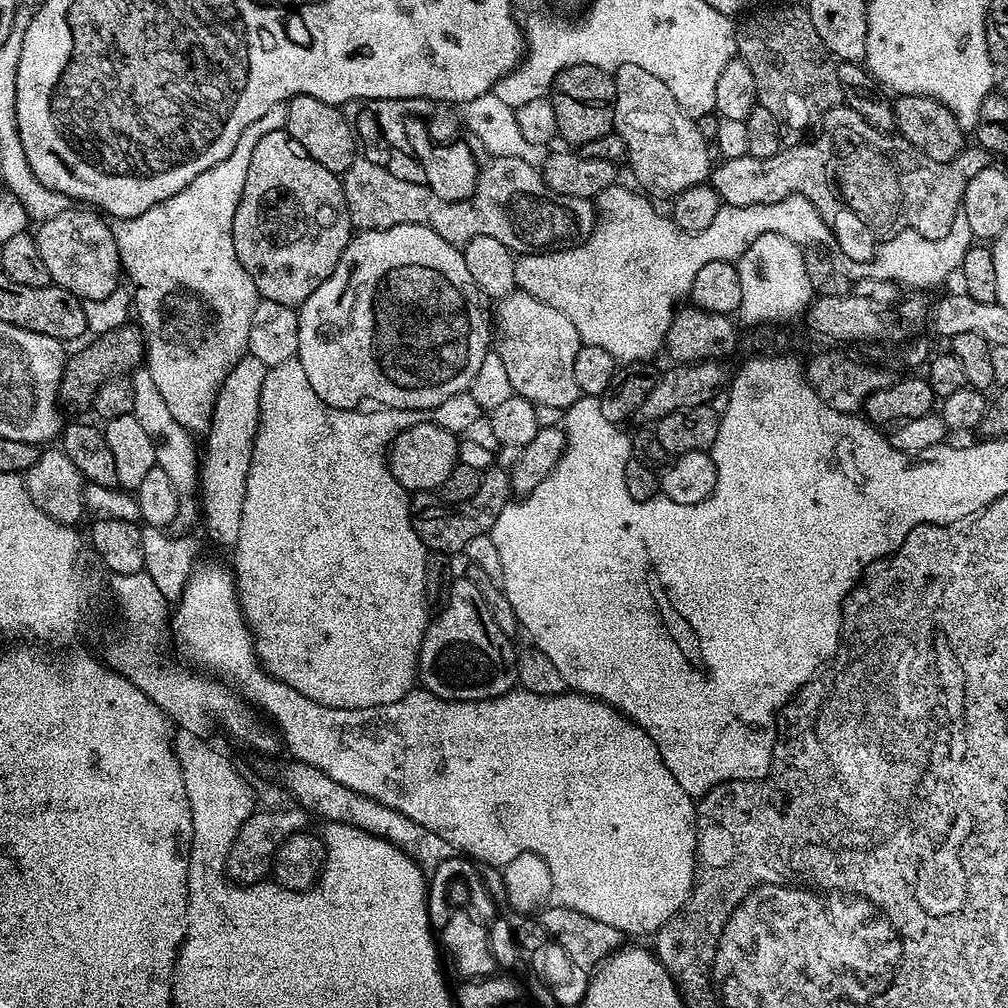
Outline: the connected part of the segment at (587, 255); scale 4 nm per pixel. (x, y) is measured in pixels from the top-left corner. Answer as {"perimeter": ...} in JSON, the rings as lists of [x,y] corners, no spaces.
{"perimeter":[[[611,184],[595,197],[594,208],[599,220],[587,238],[581,239],[575,246],[565,247],[568,248],[565,252],[540,250],[532,254],[536,256],[521,255],[514,266],[514,278],[519,291],[538,298],[546,306],[554,306],[554,310],[562,310],[562,314],[574,322],[574,330],[578,330],[583,343],[602,346],[602,350],[606,350],[606,354],[610,354],[617,362],[648,362],[659,348],[661,351],[665,347],[670,322],[681,303],[679,300],[691,293],[694,278],[702,266],[715,260],[739,260],[750,242],[754,242],[754,238],[762,238],[762,234],[782,234],[782,238],[790,238],[790,242],[806,246],[806,220],[810,220],[812,230],[832,234],[821,209],[809,197],[799,194],[779,200],[777,204],[745,208],[722,206],[706,230],[687,232],[678,227],[671,215],[664,213],[663,216],[647,195],[639,191],[631,192],[623,188],[622,184]]]}

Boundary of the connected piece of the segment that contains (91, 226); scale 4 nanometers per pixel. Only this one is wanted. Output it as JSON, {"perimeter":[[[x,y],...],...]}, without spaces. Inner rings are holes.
{"perimeter":[[[69,210],[62,214],[43,221],[38,230],[35,229],[36,245],[38,254],[42,254],[42,262],[46,262],[46,270],[50,274],[52,283],[58,288],[64,288],[70,294],[74,294],[81,302],[90,300],[101,300],[106,298],[106,294],[114,294],[116,288],[122,284],[122,269],[120,266],[120,255],[116,239],[112,237],[112,229],[106,223],[99,220],[99,215],[93,214],[88,210],[75,212]]]}

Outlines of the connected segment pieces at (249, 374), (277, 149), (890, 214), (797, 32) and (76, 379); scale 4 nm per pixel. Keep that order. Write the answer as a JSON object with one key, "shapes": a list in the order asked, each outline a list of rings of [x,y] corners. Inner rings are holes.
{"shapes":[[[[251,354],[244,356],[230,370],[226,382],[222,382],[216,405],[212,411],[212,424],[206,433],[208,449],[203,449],[198,485],[198,504],[202,509],[202,524],[208,536],[227,550],[235,549],[238,529],[242,523],[242,501],[246,499],[246,474],[250,470],[250,458],[256,431],[260,425],[260,399],[262,382],[268,368]]],[[[287,130],[271,132],[263,136],[258,142],[258,146],[254,146],[254,154],[250,154],[250,170],[246,170],[246,186],[242,190],[242,198],[238,202],[238,210],[234,214],[232,223],[236,257],[238,262],[242,262],[246,274],[250,274],[257,293],[265,300],[285,304],[291,308],[304,304],[306,298],[310,298],[310,294],[314,294],[314,290],[318,290],[318,286],[322,286],[322,282],[326,282],[326,278],[330,278],[330,274],[334,274],[334,266],[338,266],[338,258],[342,258],[353,235],[352,219],[346,206],[341,177],[335,172],[326,170],[326,166],[318,166],[318,162],[314,162],[314,158],[310,158],[310,154],[306,154],[306,150],[302,150],[302,146],[298,146],[298,142],[294,142],[294,138]]],[[[879,130],[869,133],[865,140],[858,141],[856,145],[853,143],[843,153],[846,163],[840,167],[840,184],[844,184],[846,202],[850,202],[850,207],[858,213],[859,218],[871,223],[878,230],[908,229],[929,237],[949,233],[961,211],[964,191],[970,178],[974,178],[974,174],[983,169],[982,165],[978,164],[980,147],[965,147],[964,151],[950,162],[934,162],[934,158],[917,152],[895,135],[885,134]]],[[[803,3],[780,4],[777,8],[764,8],[761,12],[753,11],[753,16],[745,15],[736,29],[736,50],[739,59],[750,66],[750,74],[754,74],[756,99],[766,106],[770,114],[779,120],[785,129],[808,128],[819,121],[831,108],[841,107],[845,85],[838,78],[833,57],[826,50],[822,38],[818,38],[818,30],[814,30],[814,22],[810,22],[810,14]]],[[[129,322],[121,328],[103,332],[93,340],[96,340],[93,344],[86,345],[81,352],[76,352],[73,356],[71,353],[65,359],[58,397],[61,405],[67,406],[75,396],[91,397],[94,386],[99,386],[104,381],[131,377],[132,373],[145,363],[144,333],[135,323]]]]}

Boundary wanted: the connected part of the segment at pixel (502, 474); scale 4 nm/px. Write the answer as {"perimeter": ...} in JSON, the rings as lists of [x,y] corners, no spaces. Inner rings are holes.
{"perimeter":[[[493,466],[481,475],[478,494],[474,494],[474,498],[461,504],[445,504],[439,495],[432,492],[415,493],[410,500],[412,525],[418,538],[422,538],[425,548],[432,552],[460,554],[463,553],[466,542],[470,542],[470,538],[478,538],[491,533],[498,514],[502,514],[502,510],[509,504],[512,495],[511,475],[505,469]]]}

